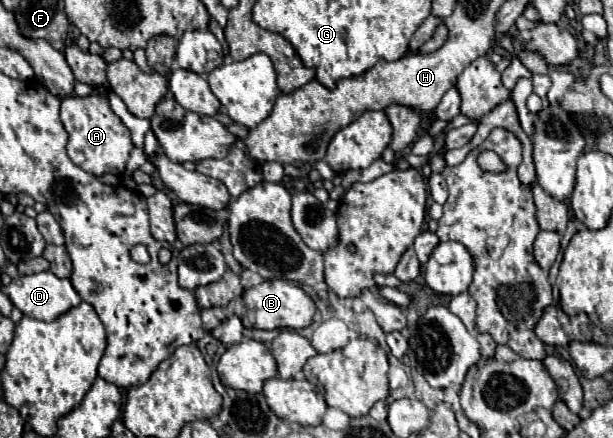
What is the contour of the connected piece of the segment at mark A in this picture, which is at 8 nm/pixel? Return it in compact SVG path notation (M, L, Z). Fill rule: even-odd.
M105 95L63 99L61 101L61 123L69 135L67 155L75 165L79 165L83 171L89 171L97 177L105 173L113 173L113 175L123 173L129 153L133 149L133 143L131 143L129 129L111 111Z

